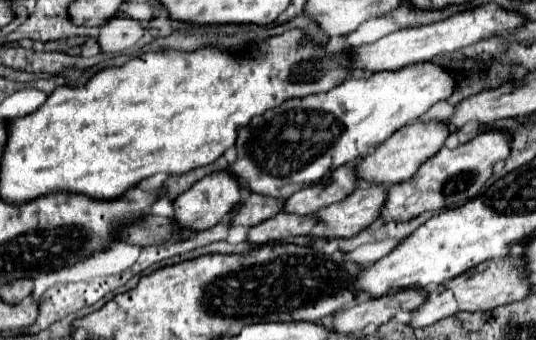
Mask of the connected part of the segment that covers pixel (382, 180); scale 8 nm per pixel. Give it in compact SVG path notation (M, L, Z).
M418 121L414 125L406 125L406 127L398 129L390 139L380 143L374 149L374 153L368 153L366 157L360 159L358 179L362 179L362 183L370 183L370 185L402 183L418 171L420 163L424 163L426 159L430 159L434 153L438 153L442 149L448 135L450 135L450 129L448 129L446 123Z

